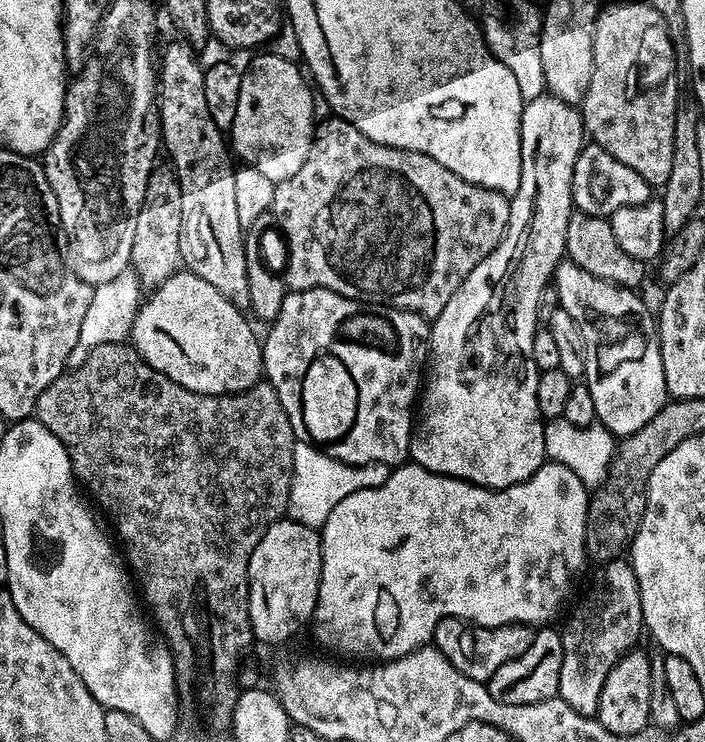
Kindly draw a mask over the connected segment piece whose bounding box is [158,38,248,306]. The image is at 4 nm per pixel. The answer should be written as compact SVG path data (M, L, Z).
M176 38L164 48L164 57L158 60L158 123L162 148L176 169L176 177L182 186L182 230L180 231L180 258L183 267L198 274L198 278L210 282L218 294L225 296L237 306L248 303L246 254L244 240L246 228L238 222L238 209L234 203L234 164L228 161L230 148L225 133L210 118L206 110L206 86L204 68L197 53L183 39Z

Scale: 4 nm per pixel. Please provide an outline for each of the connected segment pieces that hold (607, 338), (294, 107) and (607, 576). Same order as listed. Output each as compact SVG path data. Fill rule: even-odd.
M567 258L561 260L556 267L554 285L560 299L559 308L566 310L566 314L574 318L582 334L582 342L586 346L586 370L583 379L594 398L597 421L617 438L642 430L642 426L646 426L646 422L650 422L650 418L654 418L654 414L658 414L658 410L662 410L669 399L653 309L651 312L636 297L637 293L633 289L611 284L602 278L594 278L594 274L582 270L574 261Z
M272 50L265 56L254 57L248 72L246 68L242 75L238 111L230 129L231 151L235 155L237 152L244 164L254 165L266 178L277 182L298 174L312 145L312 88L299 67L297 61L287 60Z
M617 558L599 565L588 588L588 597L572 612L562 627L562 674L558 674L558 696L578 714L595 717L606 676L621 656L633 651L645 631L638 578L627 559Z

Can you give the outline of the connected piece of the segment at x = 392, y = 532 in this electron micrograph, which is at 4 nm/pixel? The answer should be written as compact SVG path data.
M405 462L393 467L382 486L358 490L342 498L342 502L338 502L338 506L330 510L330 518L326 518L320 532L322 574L318 586L318 602L310 621L310 633L322 647L329 648L324 649L329 653L339 654L356 662L387 662L410 654L416 648L425 647L432 640L438 622L447 616L456 616L469 625L482 628L496 628L499 624L547 625L559 614L560 603L571 594L572 583L579 578L580 571L584 568L589 499L589 489L585 488L582 478L578 478L574 470L551 462L543 464L530 479L509 488L497 489L483 488L468 480L457 480L454 476L440 476L415 462Z

